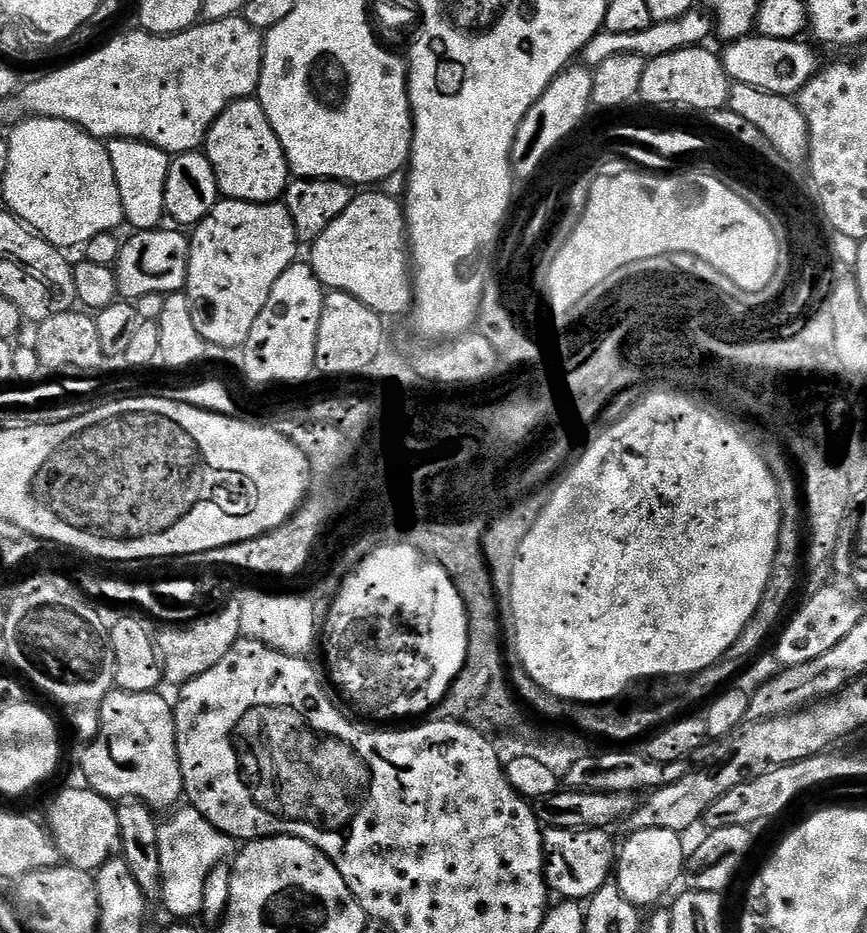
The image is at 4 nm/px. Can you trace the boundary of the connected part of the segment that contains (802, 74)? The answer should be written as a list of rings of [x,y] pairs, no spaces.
[[[759,34],[743,36],[741,40],[734,40],[723,45],[724,69],[733,84],[754,86],[754,90],[789,98],[795,97],[812,81],[822,64],[822,60],[816,57],[817,49],[811,43],[803,44],[802,41],[803,39],[800,38],[783,40]]]

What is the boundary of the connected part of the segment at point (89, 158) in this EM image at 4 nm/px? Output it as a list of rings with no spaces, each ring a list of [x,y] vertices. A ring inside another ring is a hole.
[[[25,118],[11,129],[12,136],[7,137],[8,141],[8,161],[6,162],[6,172],[2,177],[4,183],[4,204],[3,207],[12,215],[19,218],[21,222],[28,225],[37,236],[40,236],[48,244],[53,244],[58,249],[69,250],[68,248],[79,249],[90,238],[98,238],[98,234],[107,232],[115,233],[119,224],[125,223],[124,211],[121,208],[120,196],[117,194],[117,186],[114,182],[113,167],[110,166],[110,154],[107,147],[96,137],[84,132],[76,124],[71,124],[65,120],[53,120],[51,118]]]

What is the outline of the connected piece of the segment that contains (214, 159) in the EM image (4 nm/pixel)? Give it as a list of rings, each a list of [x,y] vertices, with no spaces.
[[[249,98],[231,104],[212,124],[202,145],[210,166],[214,166],[221,197],[255,204],[279,201],[290,183],[288,159],[270,126],[259,99]]]

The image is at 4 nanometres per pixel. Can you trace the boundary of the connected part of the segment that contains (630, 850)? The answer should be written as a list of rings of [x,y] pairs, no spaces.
[[[638,830],[629,835],[625,844],[621,843],[614,865],[614,883],[631,904],[647,910],[656,904],[681,879],[686,859],[686,847],[681,833],[674,830]]]

